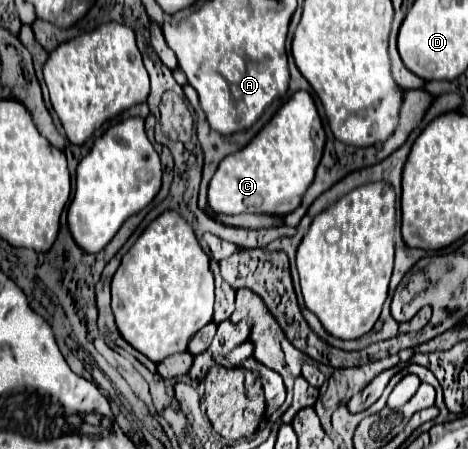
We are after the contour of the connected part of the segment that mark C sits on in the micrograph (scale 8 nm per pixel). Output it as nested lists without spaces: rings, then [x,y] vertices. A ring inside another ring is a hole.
[[[300,90],[292,94],[292,98],[274,114],[274,118],[254,136],[254,140],[240,150],[240,164],[236,164],[236,152],[222,160],[216,174],[210,180],[208,186],[208,204],[216,214],[278,214],[284,216],[288,212],[294,212],[304,192],[314,180],[316,166],[320,162],[322,150],[324,150],[324,128],[318,116],[318,110],[314,106],[314,100],[308,92]]]

